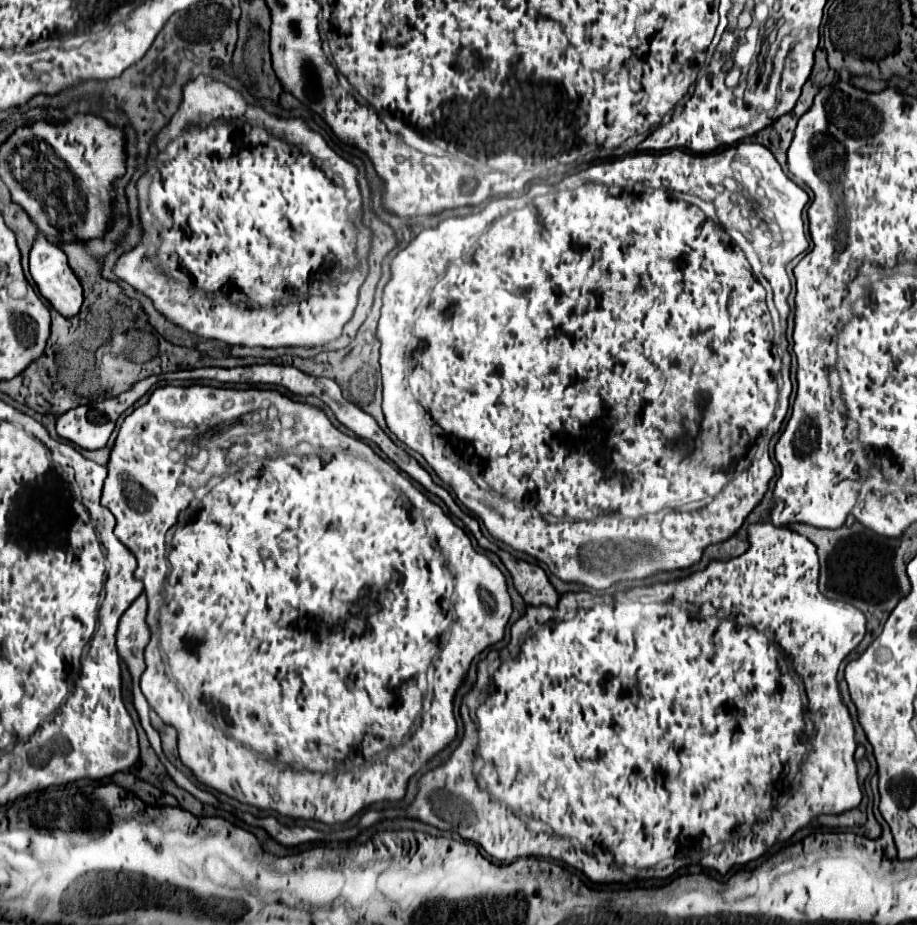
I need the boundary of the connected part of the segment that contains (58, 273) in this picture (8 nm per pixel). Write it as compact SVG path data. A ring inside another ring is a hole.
M36 236L32 252L30 252L30 274L40 290L40 294L44 298L48 298L48 302L52 304L54 310L58 310L62 316L72 318L78 314L80 306L82 306L82 286L80 280L74 276L74 272L68 266L68 258L64 254L62 248L50 244L44 236Z

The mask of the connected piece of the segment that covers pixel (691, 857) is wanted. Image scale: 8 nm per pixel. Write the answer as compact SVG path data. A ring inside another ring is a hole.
M766 522L766 524L752 524L748 528L748 542L750 542L750 548L746 554L732 558L728 562L710 562L706 570L696 572L684 580L676 580L670 584L640 586L640 588L632 588L626 594L616 594L616 596L592 596L592 594L584 594L584 592L564 594L560 598L560 602L558 602L560 606L556 610L550 612L546 608L536 608L536 612L540 612L538 618L536 618L534 610L532 610L532 616L520 618L512 626L512 642L504 648L504 650L520 648L520 652L516 656L508 656L506 660L502 660L502 658L490 660L490 656L488 656L488 660L484 659L478 664L476 686L470 694L463 697L460 707L460 715L464 723L462 740L444 766L430 770L420 780L420 792L418 792L416 800L412 802L412 806L408 806L408 816L418 818L430 826L436 826L438 830L448 830L448 814L450 814L450 826L454 832L458 832L464 840L480 844L490 856L494 856L500 862L514 862L516 858L522 858L522 856L552 858L552 860L560 860L572 868L582 870L592 882L612 882L614 872L622 872L622 878L626 878L626 876L668 878L686 862L700 864L700 860L704 862L704 866L710 866L710 868L718 870L720 874L726 874L732 866L740 866L740 864L746 864L750 860L760 858L776 840L788 840L796 830L804 828L812 818L816 818L820 814L842 814L846 810L856 808L862 800L862 792L858 786L856 764L854 764L854 750L856 750L854 726L852 726L848 708L842 704L842 698L838 692L838 682L836 682L836 672L838 672L840 662L864 638L866 618L854 606L838 602L838 600L828 600L820 594L817 585L820 571L818 554L816 554L816 546L812 542L808 542L808 538L800 536L798 532L790 532L784 526L774 528L770 522ZM684 602L696 602L696 606L712 604L718 614L710 616L710 618L702 618L700 614L690 614L688 610L676 606L676 604L684 604ZM736 616L746 616L746 620L752 626L750 624L746 624L746 626L736 624L732 620ZM758 626L764 626L764 630L772 632L774 638L766 638L764 634L760 634L756 630ZM780 648L792 658L794 670L806 688L808 714L816 726L816 732L812 738L812 748L810 748L806 760L804 760L804 754L806 754L806 734L804 734L806 708L802 704L802 690L800 690L800 684L794 680L792 682L780 680L780 666L778 666L778 656L782 652ZM477 707L478 710L474 710L476 720L472 720L472 716L469 716L471 708ZM476 746L478 746L478 754L484 758L480 779L481 790L474 780L474 774L472 774ZM802 760L804 760L804 764L802 764L800 786L798 786L796 794L790 798L790 792L792 792L790 784L792 784L792 778L796 776L796 772L800 770ZM720 844L724 848L714 850L714 846L720 846Z

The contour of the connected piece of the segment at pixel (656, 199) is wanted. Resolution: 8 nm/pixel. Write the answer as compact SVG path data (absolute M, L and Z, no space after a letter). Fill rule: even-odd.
M738 144L714 154L688 154L682 150L628 154L614 159L614 162L590 166L580 174L564 178L560 184L548 186L546 194L536 196L520 210L508 210L508 200L492 200L490 206L486 206L482 212L478 210L468 216L446 218L436 228L430 228L434 232L420 232L420 236L416 236L392 258L390 280L384 286L382 294L382 316L376 336L382 342L379 359L382 372L382 410L390 432L404 446L424 456L438 478L454 490L456 498L468 510L482 518L484 526L496 540L544 562L548 570L564 582L578 582L594 590L608 590L616 582L644 580L658 572L674 572L698 564L702 552L710 544L724 542L740 530L746 516L762 502L768 490L768 482L776 472L769 456L768 444L780 430L789 410L792 383L788 342L785 334L775 331L773 326L787 326L790 314L790 278L786 274L786 264L808 248L808 238L804 234L802 222L802 210L806 202L808 194L782 172L780 164L768 148L764 148L762 144ZM730 178L730 186L733 182L736 194L730 194L724 186L728 184L724 181ZM464 254L470 254L468 262L460 262L460 266L452 266L452 270L444 274L446 266L452 260L462 258ZM442 276L444 282L436 286ZM410 332L412 346L414 336L418 344L416 360L412 350L412 364L408 364L406 380L404 358L406 346L410 342ZM431 418L442 435L434 434ZM454 430L458 449L446 440L446 436ZM460 452L464 452L470 462L476 462L477 468L464 467L464 456Z

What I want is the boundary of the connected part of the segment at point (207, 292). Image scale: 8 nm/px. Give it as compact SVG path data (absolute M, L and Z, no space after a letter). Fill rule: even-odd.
M198 76L184 86L184 100L180 104L178 114L172 116L170 124L158 134L156 142L150 148L148 156L148 172L137 181L139 213L142 223L141 242L132 252L120 256L114 266L114 272L120 280L128 282L138 292L146 294L158 312L162 312L170 322L180 328L194 332L202 338L220 340L226 344L242 344L242 346L322 346L342 334L342 326L352 318L354 306L358 302L358 288L368 275L368 252L372 232L362 224L362 196L357 182L357 168L350 162L342 160L320 134L312 132L304 120L282 120L272 114L266 114L260 108L246 106L240 94L232 88L224 86L218 80ZM268 130L276 130L276 134L284 134L288 142L300 142L302 148L288 144L276 136L270 136Z

